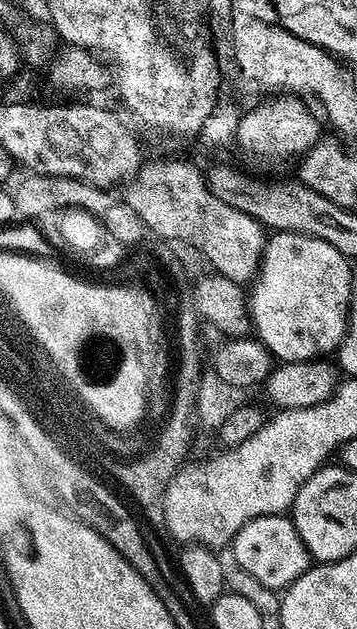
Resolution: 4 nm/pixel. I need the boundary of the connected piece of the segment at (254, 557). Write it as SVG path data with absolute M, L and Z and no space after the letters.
M288 514L264 515L255 517L235 533L231 544L231 552L236 570L246 571L261 581L263 586L270 587L273 591L280 592L290 587L303 572L309 570L311 560L307 545L299 537L292 518Z

